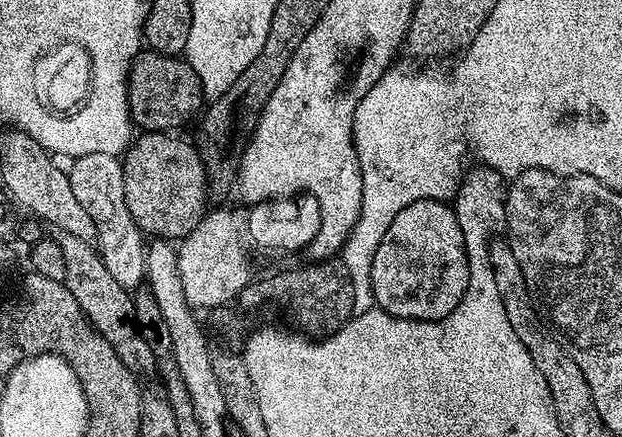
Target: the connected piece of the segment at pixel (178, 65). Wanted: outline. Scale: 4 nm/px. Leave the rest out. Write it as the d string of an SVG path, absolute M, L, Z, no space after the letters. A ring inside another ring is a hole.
M152 51L138 52L129 67L129 114L134 126L146 133L177 131L192 113L203 109L201 80L180 56L167 57Z

